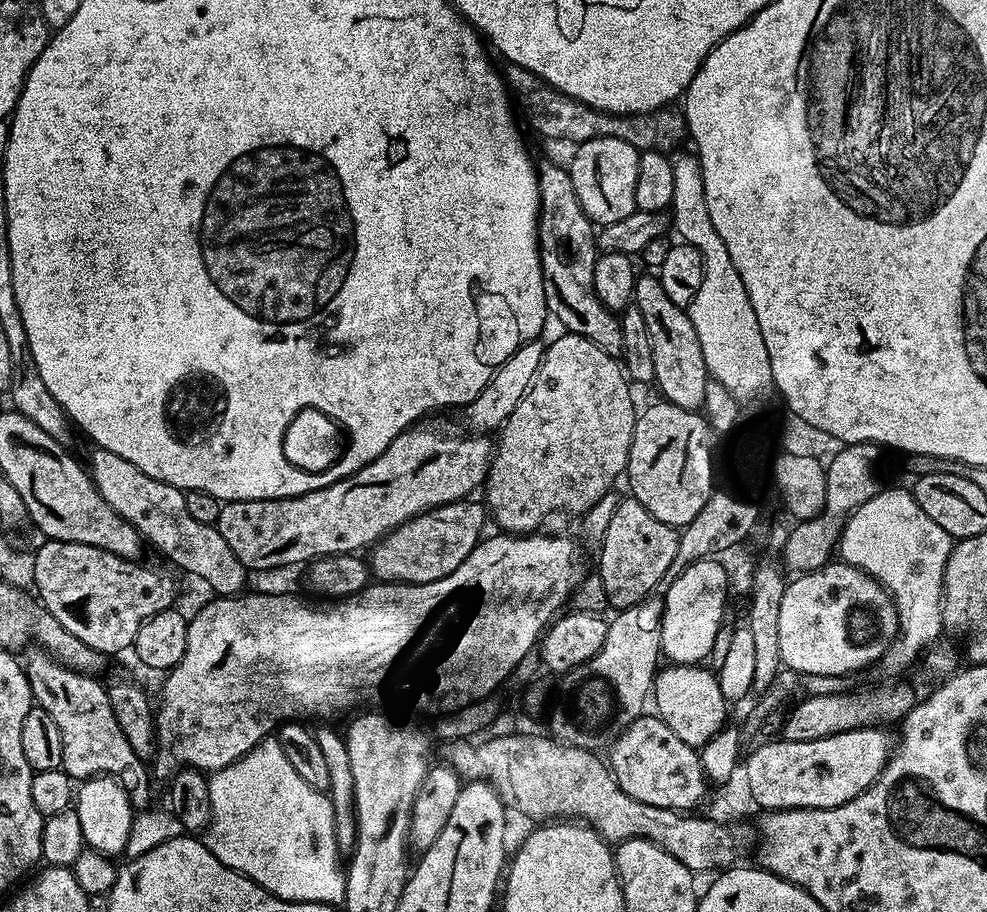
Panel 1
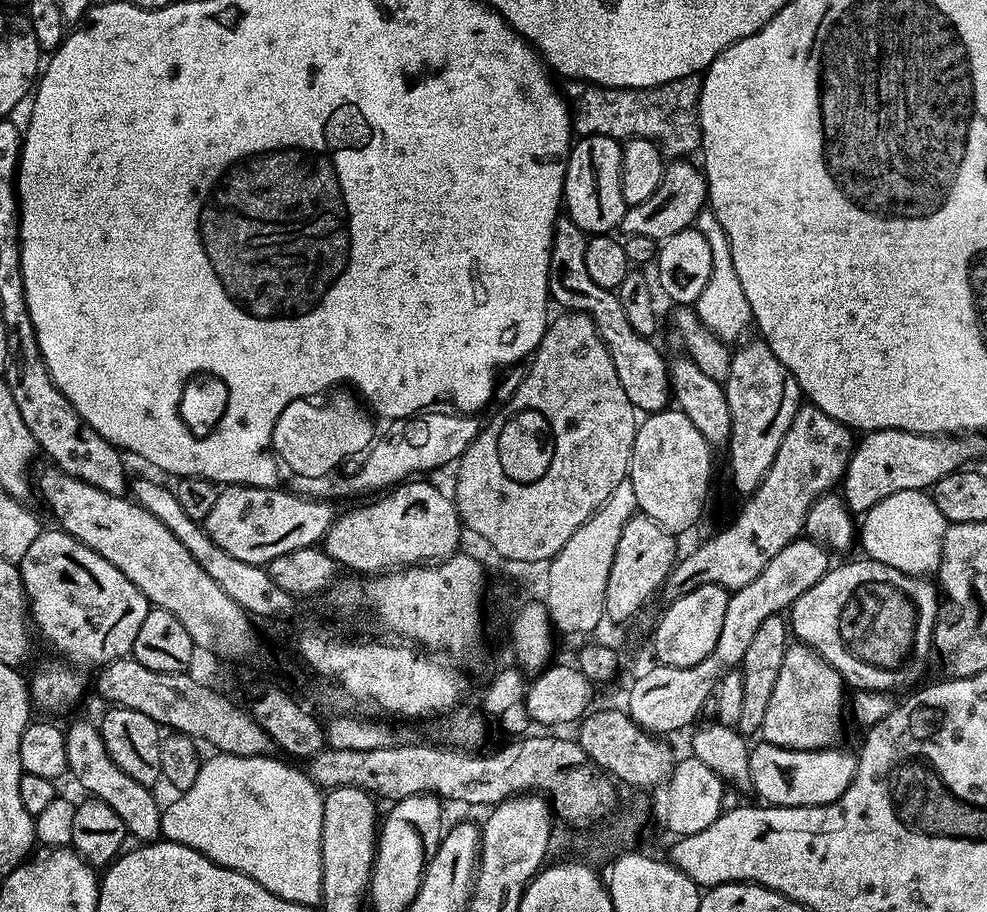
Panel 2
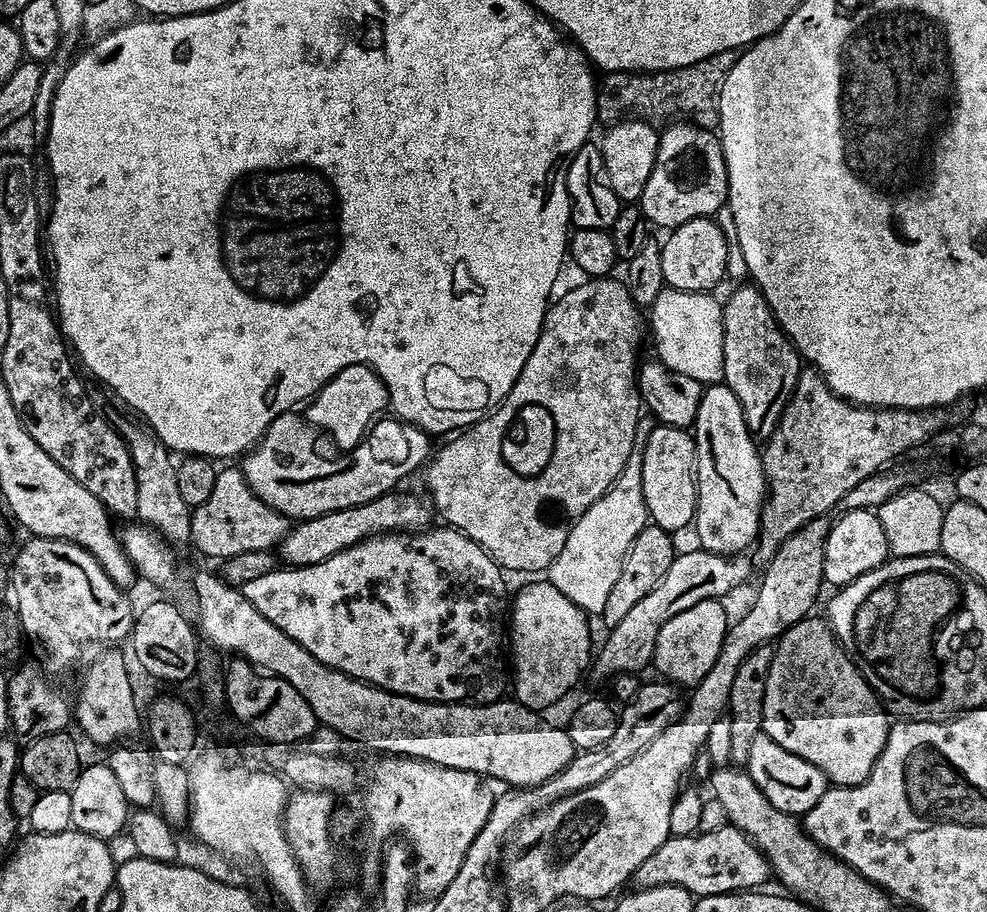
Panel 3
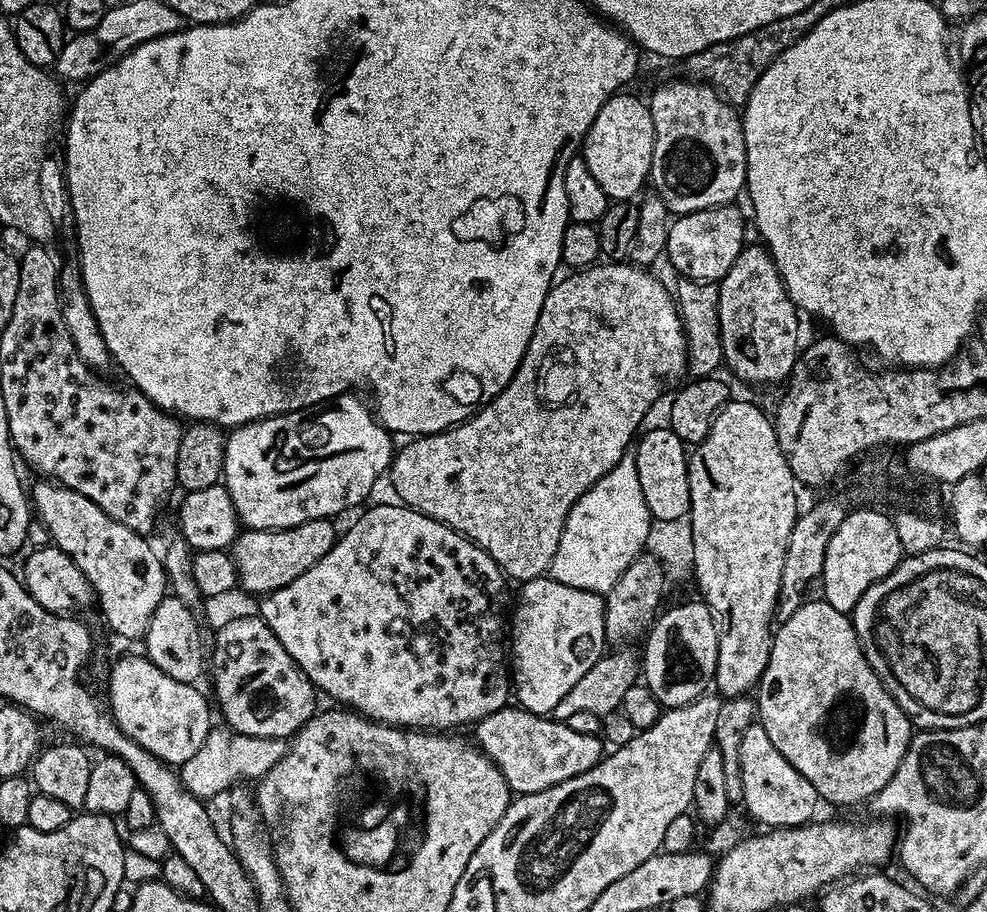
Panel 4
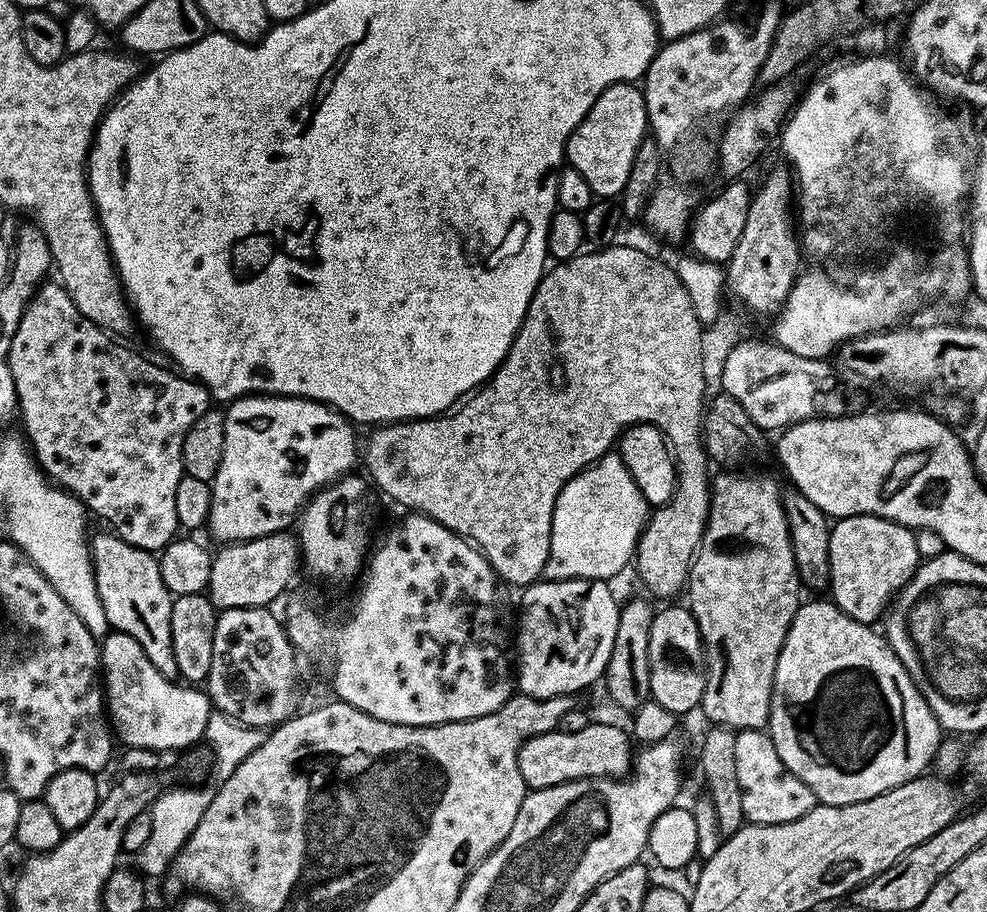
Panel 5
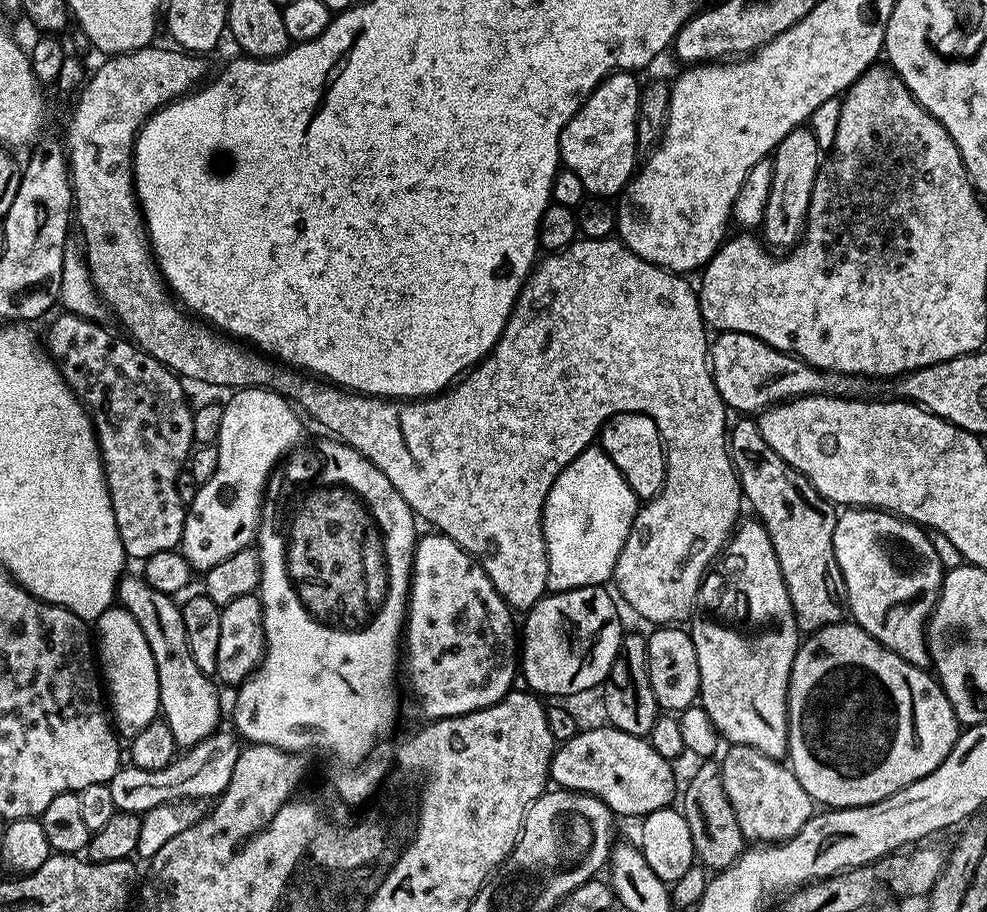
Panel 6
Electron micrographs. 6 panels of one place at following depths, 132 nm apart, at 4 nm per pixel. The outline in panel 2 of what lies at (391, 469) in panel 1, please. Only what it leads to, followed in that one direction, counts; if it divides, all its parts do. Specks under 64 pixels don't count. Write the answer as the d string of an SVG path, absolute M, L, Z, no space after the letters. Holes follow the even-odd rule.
M229 484L220 488L218 502L210 509L202 527L226 554L247 564L266 566L278 554L319 545L334 523L327 499L309 498L295 491L283 492L283 487L259 488L245 484Z

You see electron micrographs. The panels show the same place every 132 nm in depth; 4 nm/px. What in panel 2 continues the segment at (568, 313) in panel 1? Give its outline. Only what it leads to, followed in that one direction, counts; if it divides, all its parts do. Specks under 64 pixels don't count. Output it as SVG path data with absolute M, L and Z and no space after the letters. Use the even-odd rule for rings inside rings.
M560 218L552 234L552 248L548 263L548 295L561 304L561 309L569 312L584 312L594 322L610 358L614 362L614 374L626 390L632 407L640 414L665 411L670 404L670 385L668 382L669 361L652 345L647 336L638 334L626 319L619 295L613 289L598 286L586 271L586 246L589 237L572 220Z

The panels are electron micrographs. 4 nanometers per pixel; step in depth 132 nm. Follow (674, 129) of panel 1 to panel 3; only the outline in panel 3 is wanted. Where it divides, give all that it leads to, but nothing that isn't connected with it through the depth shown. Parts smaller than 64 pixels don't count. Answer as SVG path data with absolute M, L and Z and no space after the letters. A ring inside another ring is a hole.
M729 50L722 54L714 54L710 58L702 58L702 62L694 62L690 66L682 66L665 72L610 72L599 77L596 85L596 118L597 121L611 126L622 120L644 120L653 126L664 126L677 118L690 118L691 123L707 125L707 120L715 121L716 101L720 91L720 83L726 78L730 66L735 62L737 53Z

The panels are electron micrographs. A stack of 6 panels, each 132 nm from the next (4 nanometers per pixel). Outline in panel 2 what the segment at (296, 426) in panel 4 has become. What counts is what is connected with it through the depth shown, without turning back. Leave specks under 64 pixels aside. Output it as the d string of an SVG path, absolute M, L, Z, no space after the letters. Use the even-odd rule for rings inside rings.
M425 410L417 415L407 417L399 425L400 428L393 436L388 436L385 440L377 439L366 455L363 457L364 465L357 470L353 476L340 476L337 480L329 477L295 477L295 487L299 489L303 495L309 498L332 498L332 495L344 496L347 492L372 492L368 494L376 494L381 490L391 489L393 486L407 481L409 478L415 477L417 474L428 474L424 472L432 472L435 468L444 468L447 464L455 465L463 456L464 451L472 445L476 440L478 424L475 424L473 417L468 414L457 414L455 411L447 410L448 412L436 412L440 410Z

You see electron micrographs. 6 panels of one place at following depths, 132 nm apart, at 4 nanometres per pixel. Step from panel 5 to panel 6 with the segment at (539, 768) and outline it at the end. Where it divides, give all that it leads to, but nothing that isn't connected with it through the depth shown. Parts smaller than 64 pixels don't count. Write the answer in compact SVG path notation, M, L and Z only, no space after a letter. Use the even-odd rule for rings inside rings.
M605 726L600 729L586 729L577 731L574 738L563 741L552 753L550 765L550 780L556 788L566 788L570 792L585 792L591 796L597 796L617 817L637 816L643 818L649 816L654 810L662 810L677 799L678 784L676 788L676 776L672 773L673 765L654 746L648 744L643 736L631 736L622 730Z

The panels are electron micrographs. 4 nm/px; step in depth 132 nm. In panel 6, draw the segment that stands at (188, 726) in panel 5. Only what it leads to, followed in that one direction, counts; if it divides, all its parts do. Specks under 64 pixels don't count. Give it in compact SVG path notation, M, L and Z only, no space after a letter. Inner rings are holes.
M113 606L94 621L94 644L98 649L98 668L106 685L106 700L114 727L121 737L136 736L161 715L158 670L154 654L150 654L150 646L146 643L146 634L142 634L142 626L138 626L134 614L122 606Z

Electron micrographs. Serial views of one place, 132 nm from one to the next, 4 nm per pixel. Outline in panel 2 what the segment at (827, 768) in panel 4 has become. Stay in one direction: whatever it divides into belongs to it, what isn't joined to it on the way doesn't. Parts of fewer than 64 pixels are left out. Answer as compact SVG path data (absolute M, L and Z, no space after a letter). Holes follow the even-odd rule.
M799 642L789 643L786 658L778 670L778 682L770 694L770 707L762 736L767 743L790 750L818 750L839 745L844 728L840 725L840 711L845 711L846 685L843 678L818 653Z

